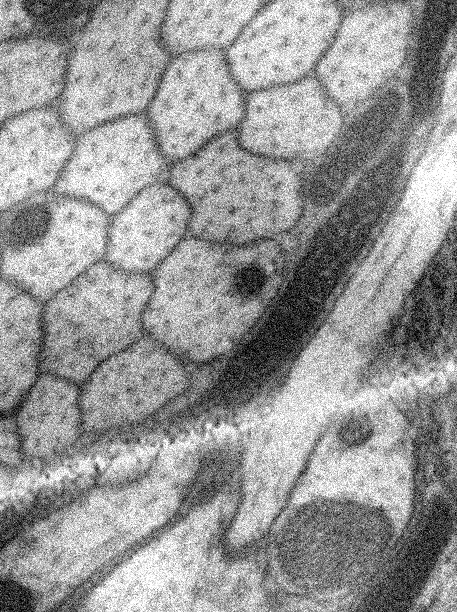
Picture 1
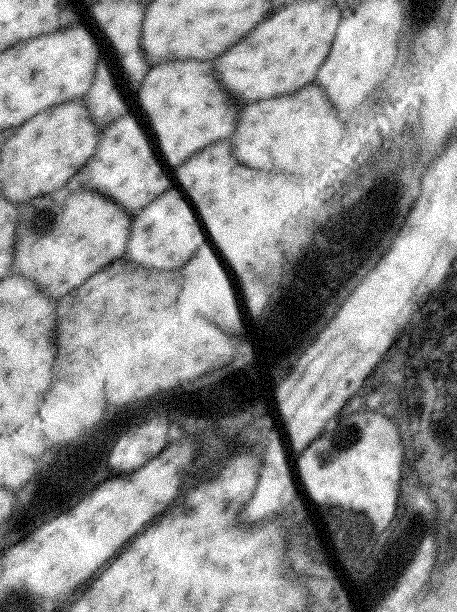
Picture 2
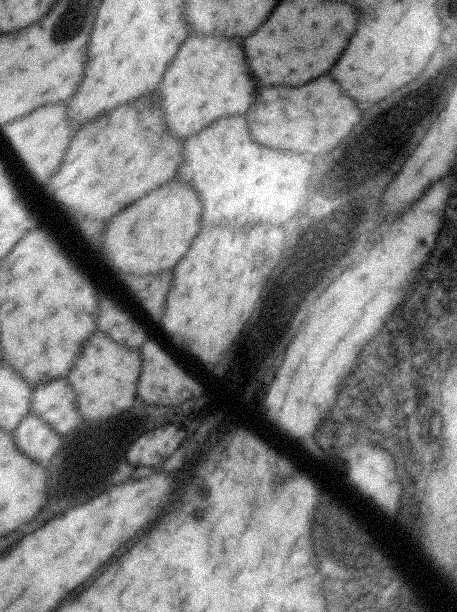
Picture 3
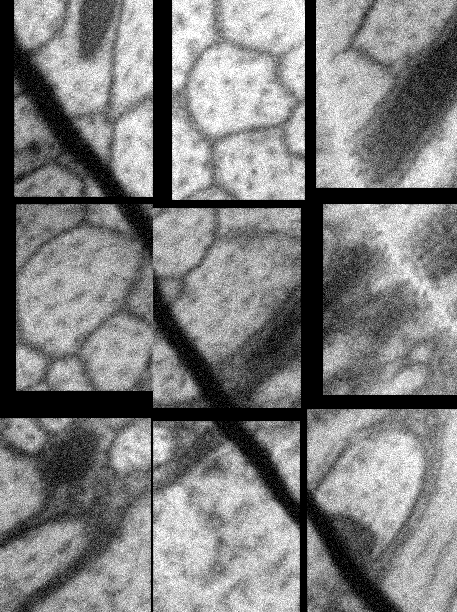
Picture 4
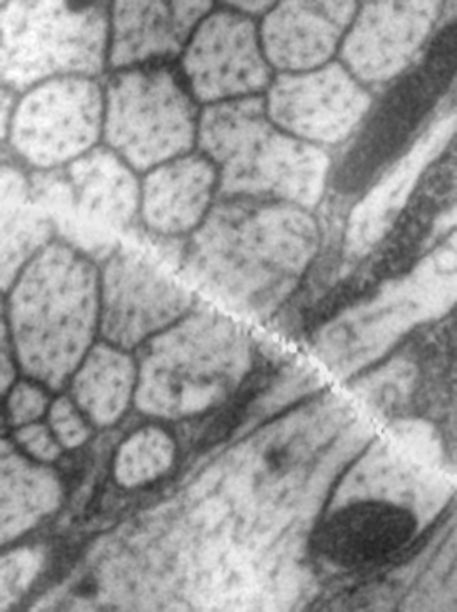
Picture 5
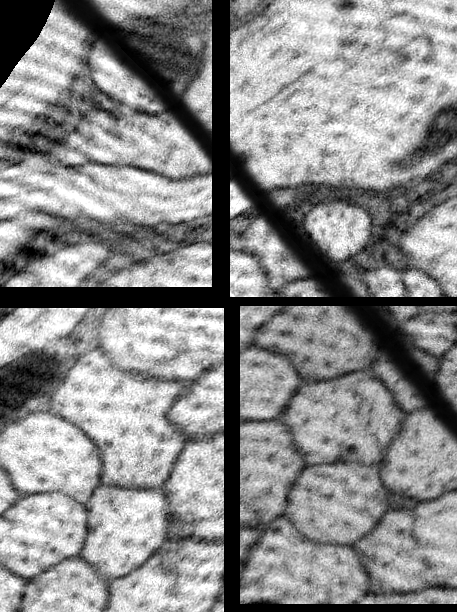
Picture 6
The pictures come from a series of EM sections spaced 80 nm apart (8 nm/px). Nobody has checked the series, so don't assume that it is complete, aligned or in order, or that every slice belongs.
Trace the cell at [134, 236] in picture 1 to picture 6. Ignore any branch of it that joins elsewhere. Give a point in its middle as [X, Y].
[251, 387]

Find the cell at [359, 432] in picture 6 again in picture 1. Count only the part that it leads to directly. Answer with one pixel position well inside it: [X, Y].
[46, 241]

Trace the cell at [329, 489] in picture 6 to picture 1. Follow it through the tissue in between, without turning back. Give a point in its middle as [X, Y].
[24, 157]

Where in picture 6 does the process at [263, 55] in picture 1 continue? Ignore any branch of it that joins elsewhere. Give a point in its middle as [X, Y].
[48, 527]

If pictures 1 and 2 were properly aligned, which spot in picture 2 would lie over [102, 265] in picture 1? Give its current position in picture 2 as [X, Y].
[115, 267]

